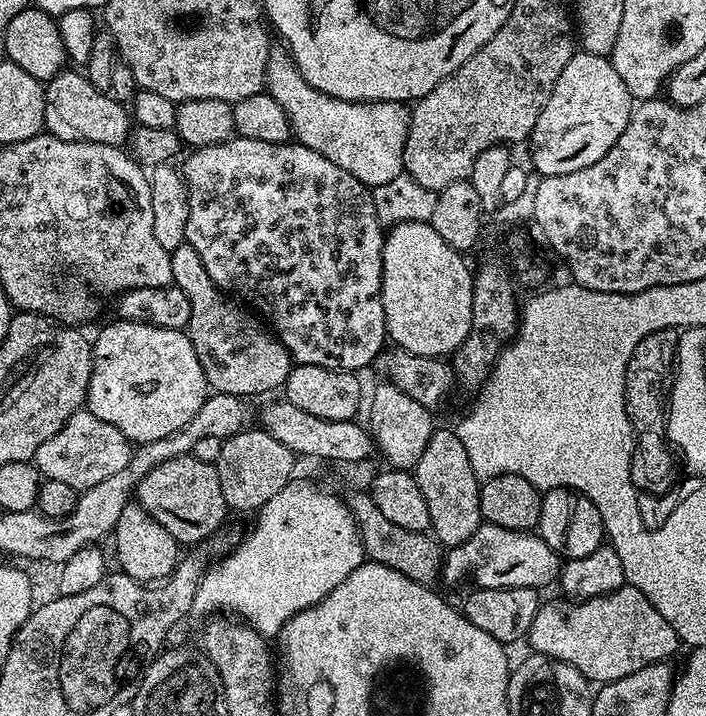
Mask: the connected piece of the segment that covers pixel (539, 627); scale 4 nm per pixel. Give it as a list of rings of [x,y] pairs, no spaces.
[[[625,586],[610,594],[575,602],[559,599],[541,603],[534,622],[530,622],[526,644],[533,653],[572,664],[574,670],[597,685],[626,678],[626,674],[651,664],[671,661],[676,648],[681,647],[674,626],[654,610],[650,598],[637,588]]]

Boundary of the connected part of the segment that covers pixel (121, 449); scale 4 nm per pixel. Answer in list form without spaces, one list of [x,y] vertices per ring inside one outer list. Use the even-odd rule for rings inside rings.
[[[81,410],[68,419],[54,438],[46,438],[46,442],[38,446],[34,463],[43,479],[66,483],[81,493],[118,474],[118,470],[130,462],[133,447],[133,441],[125,438],[118,426],[110,426],[110,422],[102,422],[102,418],[92,412]]]

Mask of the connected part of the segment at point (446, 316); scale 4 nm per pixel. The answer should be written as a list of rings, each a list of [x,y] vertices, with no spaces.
[[[406,221],[396,224],[387,229],[384,238],[384,249],[382,250],[382,310],[384,311],[384,326],[386,336],[389,341],[397,348],[405,348],[407,352],[422,354],[423,356],[439,356],[441,358],[451,357],[453,352],[457,352],[466,342],[466,338],[472,329],[472,281],[474,279],[473,269],[468,269],[468,264],[464,261],[465,257],[446,242],[442,242],[442,234],[434,230],[434,226],[426,221]]]

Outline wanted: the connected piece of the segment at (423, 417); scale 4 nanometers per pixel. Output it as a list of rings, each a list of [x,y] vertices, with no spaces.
[[[380,382],[373,390],[372,401],[369,404],[367,401],[366,404],[366,412],[367,408],[366,427],[372,434],[375,451],[384,455],[385,465],[401,470],[415,469],[418,458],[422,458],[422,450],[426,450],[426,442],[430,442],[434,431],[433,409],[422,406],[422,402],[414,402],[410,394],[387,382]]]

